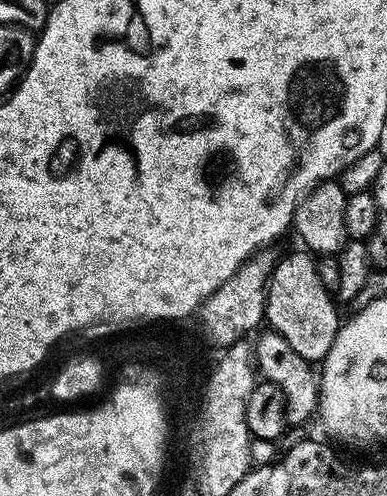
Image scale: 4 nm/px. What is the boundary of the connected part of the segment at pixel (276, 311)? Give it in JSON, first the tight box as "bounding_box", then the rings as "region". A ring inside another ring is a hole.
{"bounding_box":[266,252,342,363],"region":[[[303,252],[292,253],[288,258],[285,256],[273,271],[267,288],[266,321],[271,332],[290,343],[292,350],[302,355],[302,359],[309,363],[323,363],[340,334],[342,309],[330,285],[324,282],[324,277],[316,266],[317,258],[311,252]]]}

